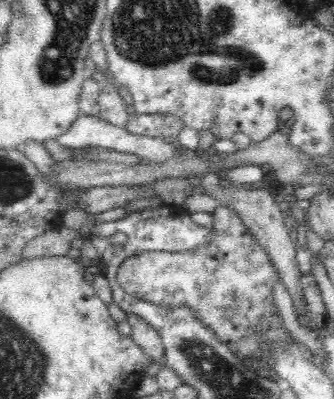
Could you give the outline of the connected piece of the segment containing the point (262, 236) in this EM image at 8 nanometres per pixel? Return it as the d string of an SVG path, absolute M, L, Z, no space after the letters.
M216 172L202 173L202 185L200 192L209 194L214 197L217 202L222 202L224 206L229 206L241 217L244 225L249 229L249 232L254 236L254 239L264 248L270 262L277 270L279 281L282 282L290 295L293 311L296 314L296 319L302 328L307 331L314 331L314 327L307 325L307 303L305 302L304 290L302 287L302 274L298 268L294 252L294 242L289 233L289 228L286 224L288 215L283 214L274 201L274 194L266 189L230 189L230 187L222 187L220 178Z

